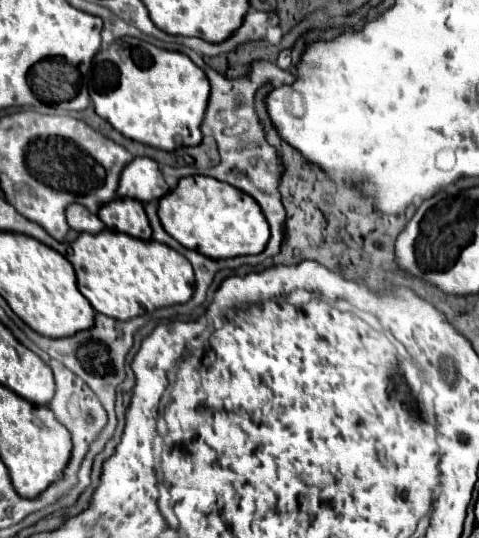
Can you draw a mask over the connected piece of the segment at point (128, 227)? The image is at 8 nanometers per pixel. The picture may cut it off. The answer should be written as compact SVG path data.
M115 198L113 202L101 206L99 218L103 220L105 228L113 232L123 232L141 240L151 238L151 226L143 204L133 198Z

